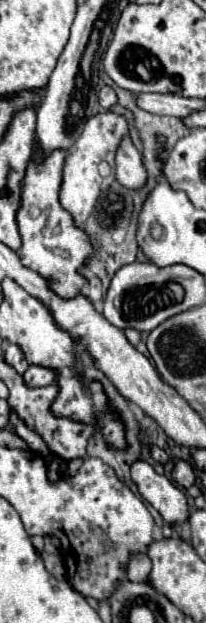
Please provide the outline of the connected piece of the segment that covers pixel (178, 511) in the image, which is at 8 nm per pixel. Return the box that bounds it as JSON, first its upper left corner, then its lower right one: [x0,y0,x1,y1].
[132,461,190,525]

